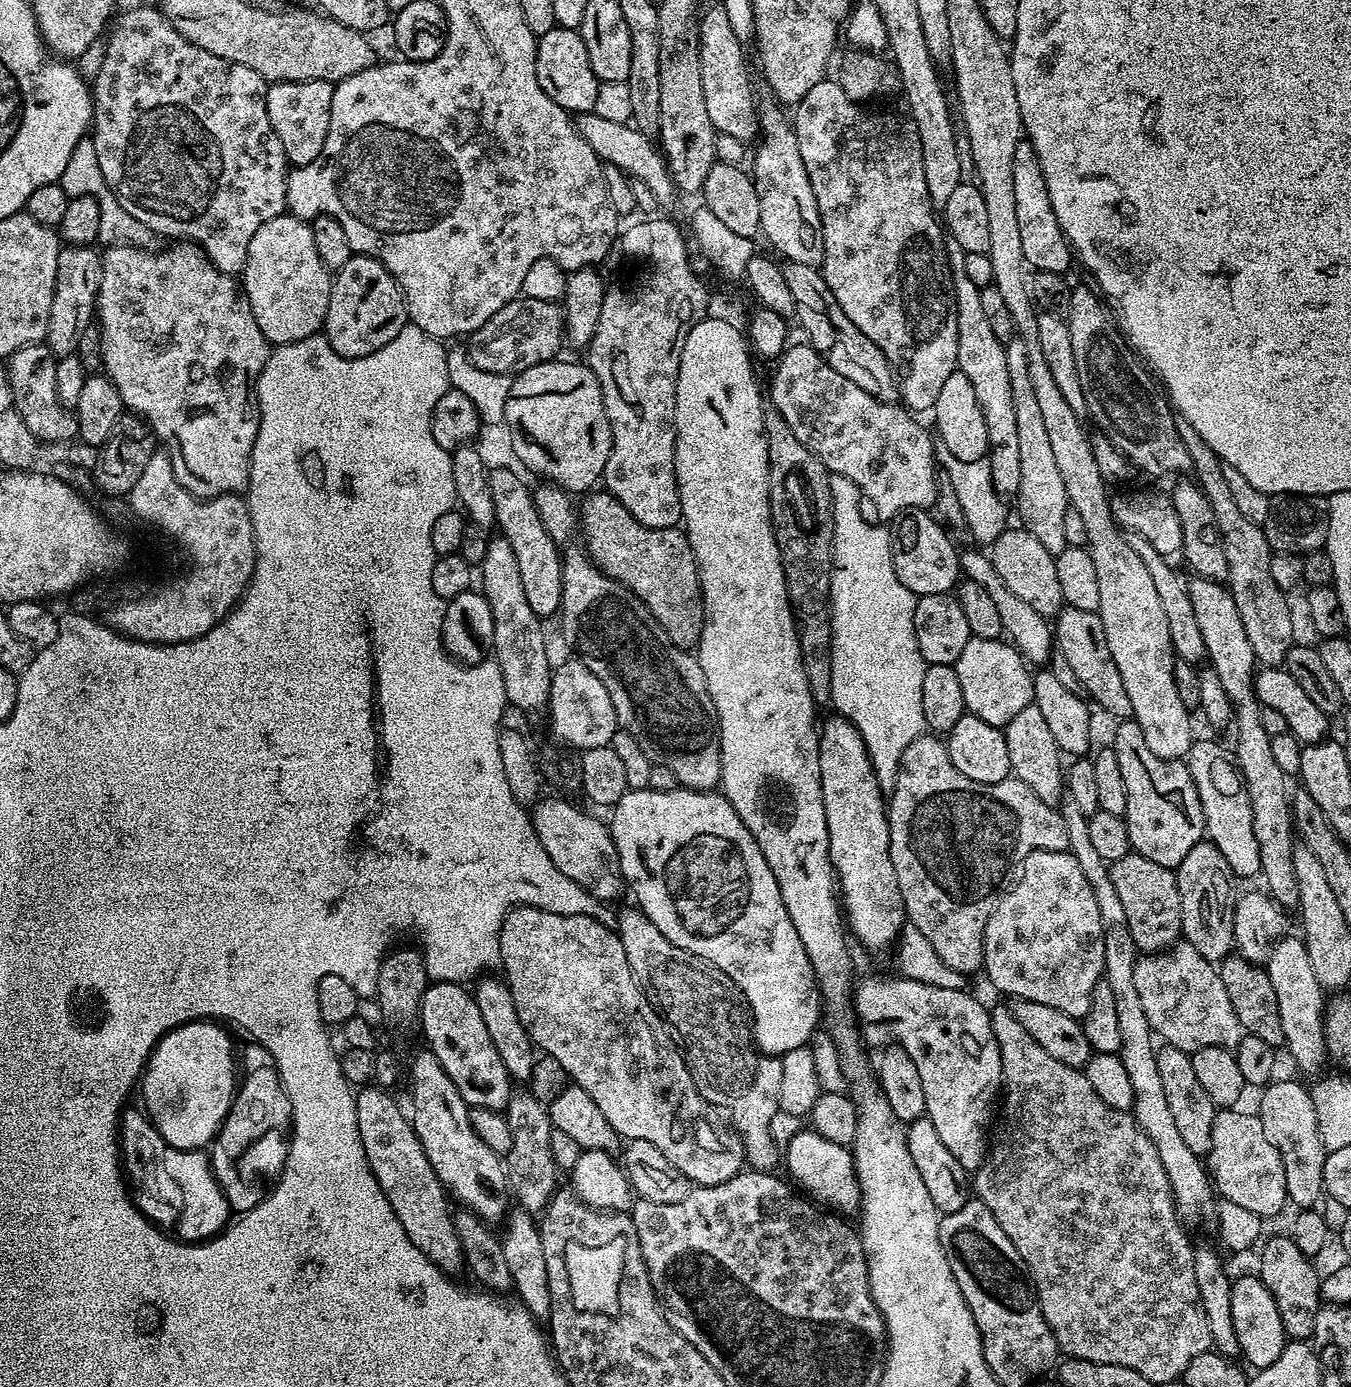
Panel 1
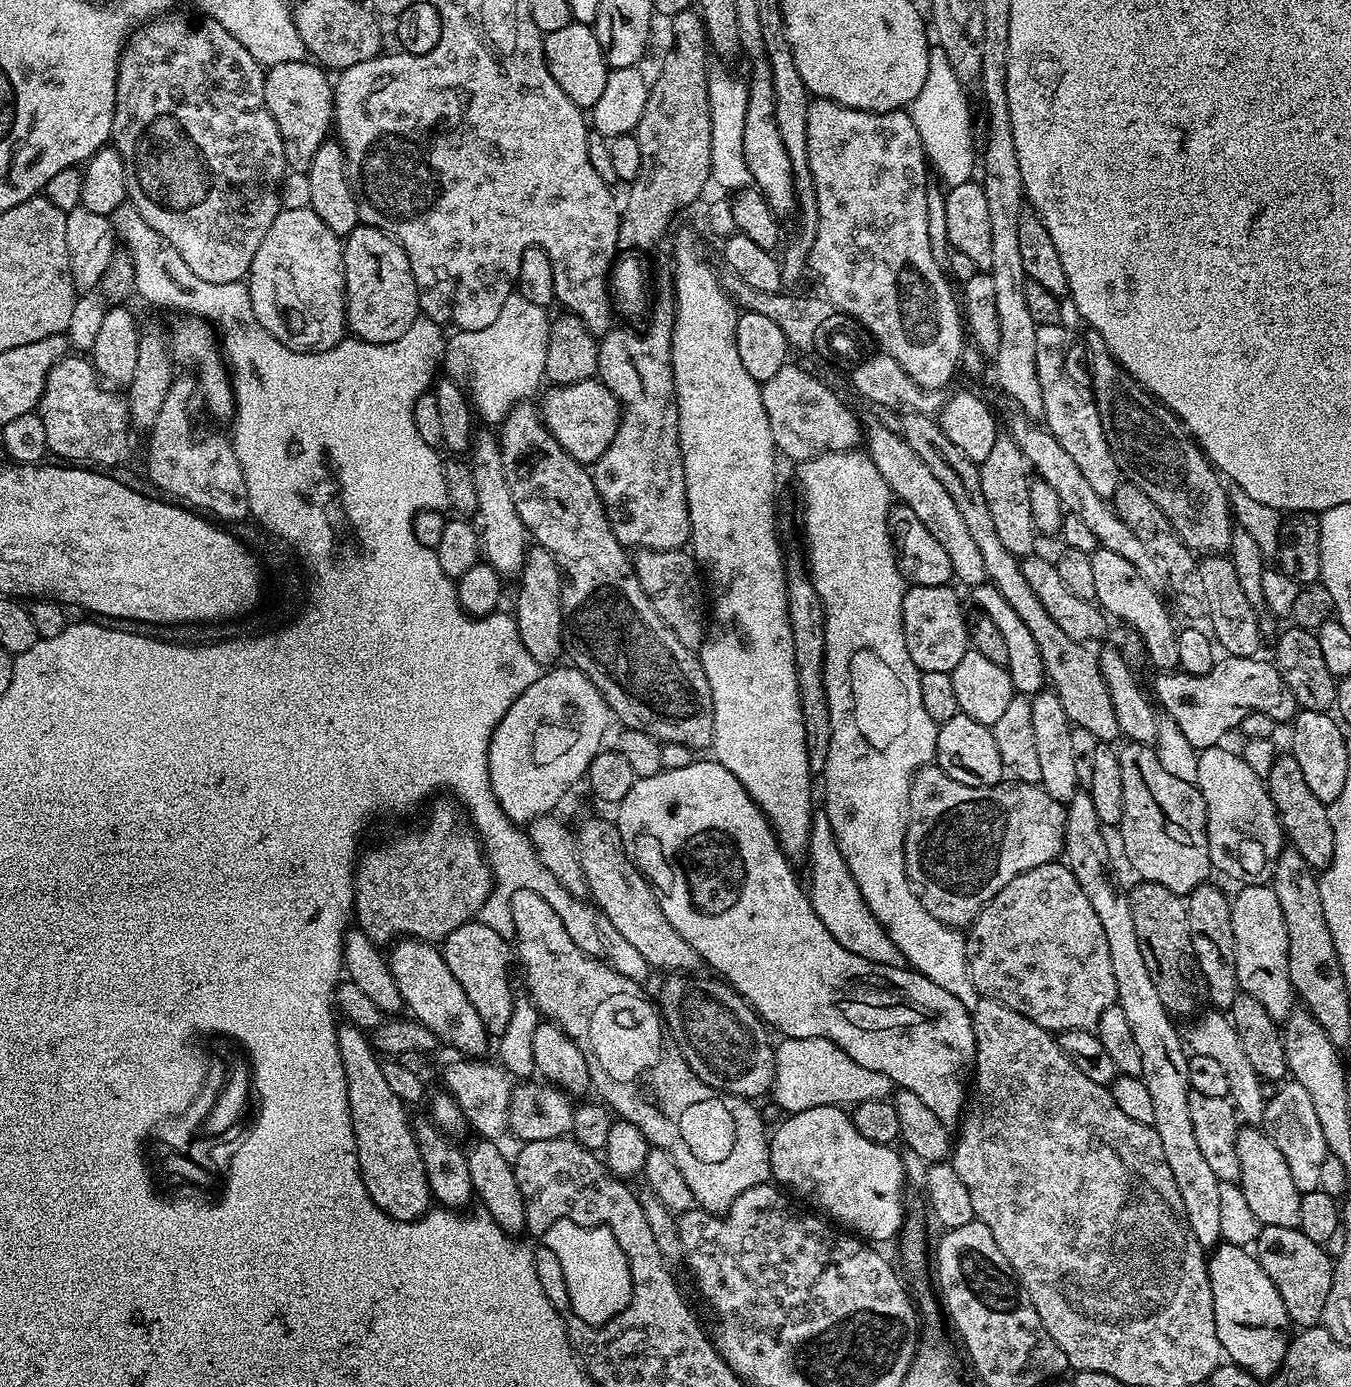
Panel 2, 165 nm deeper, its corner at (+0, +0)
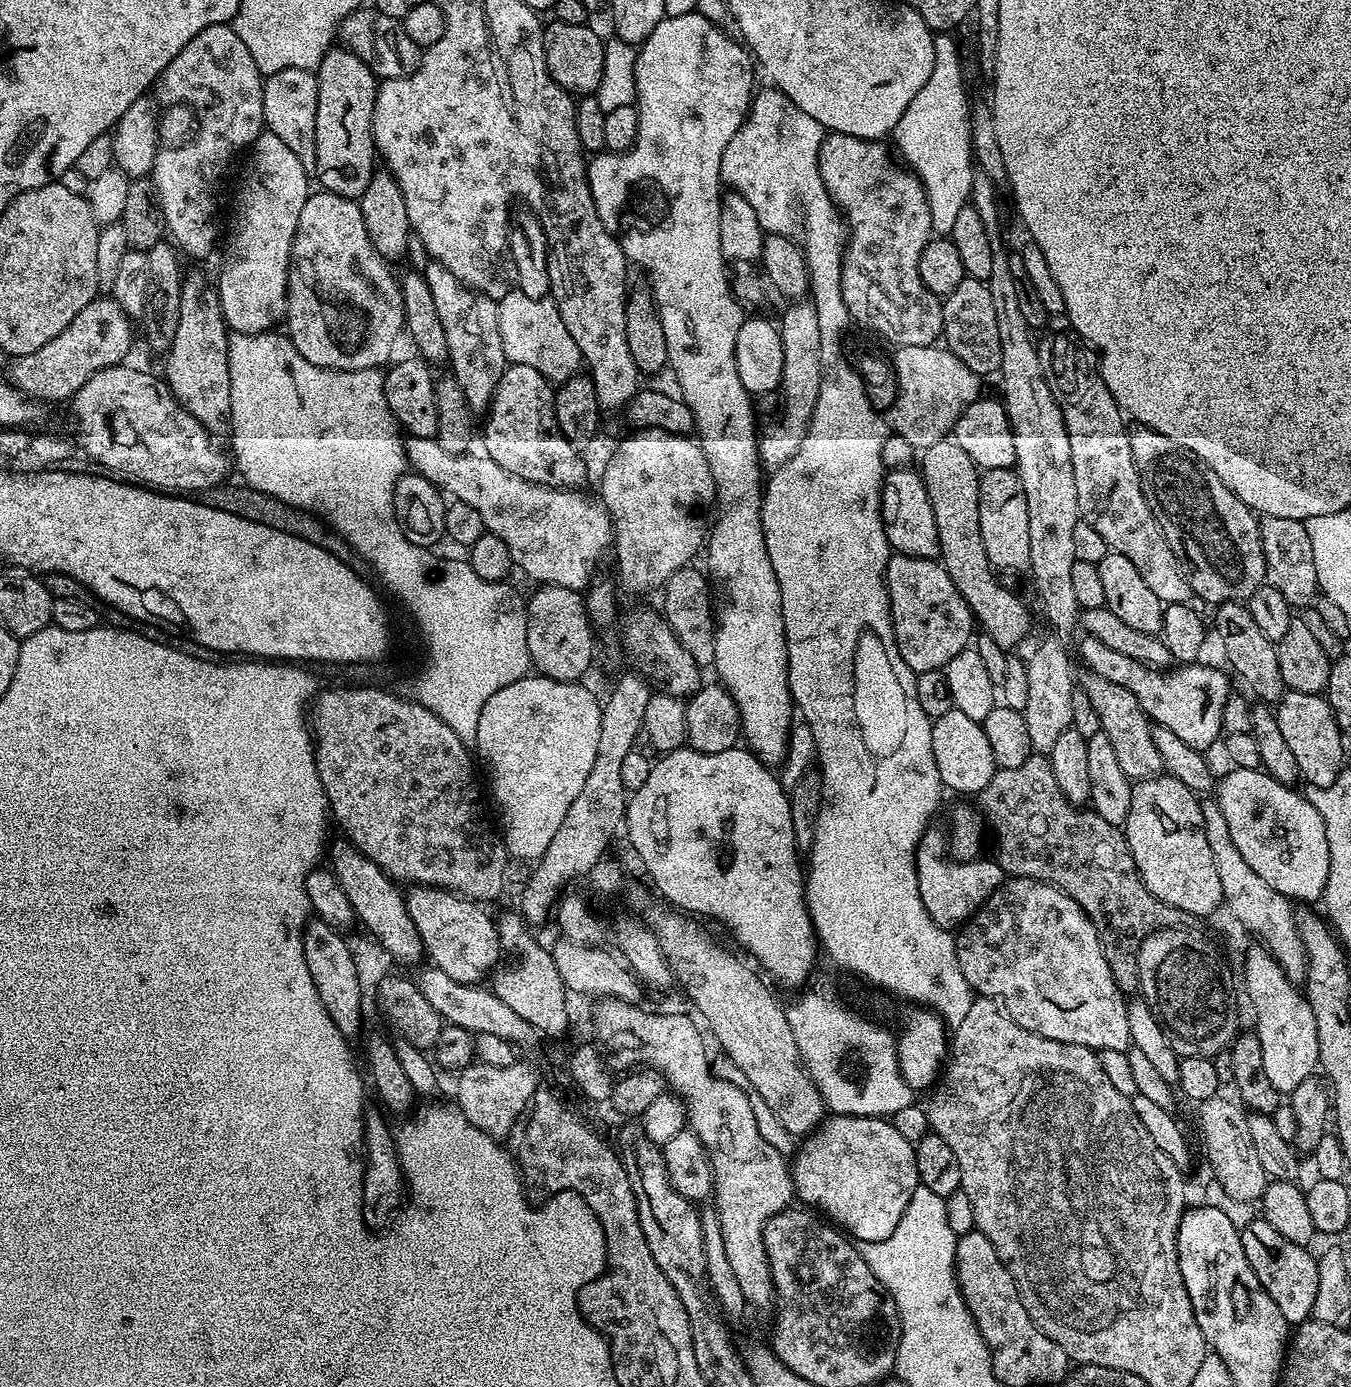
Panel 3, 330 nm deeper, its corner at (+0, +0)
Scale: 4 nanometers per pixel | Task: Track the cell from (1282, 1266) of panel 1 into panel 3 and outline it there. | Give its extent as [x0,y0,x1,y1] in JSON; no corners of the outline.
[1240,1218,1318,1326]

